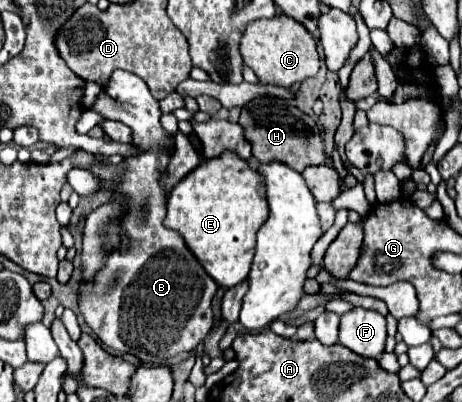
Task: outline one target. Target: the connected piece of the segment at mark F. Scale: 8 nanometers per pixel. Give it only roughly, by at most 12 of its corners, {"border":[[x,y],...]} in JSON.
{"border":[[354,307],[340,317],[340,343],[366,359],[386,345],[386,319]]}

